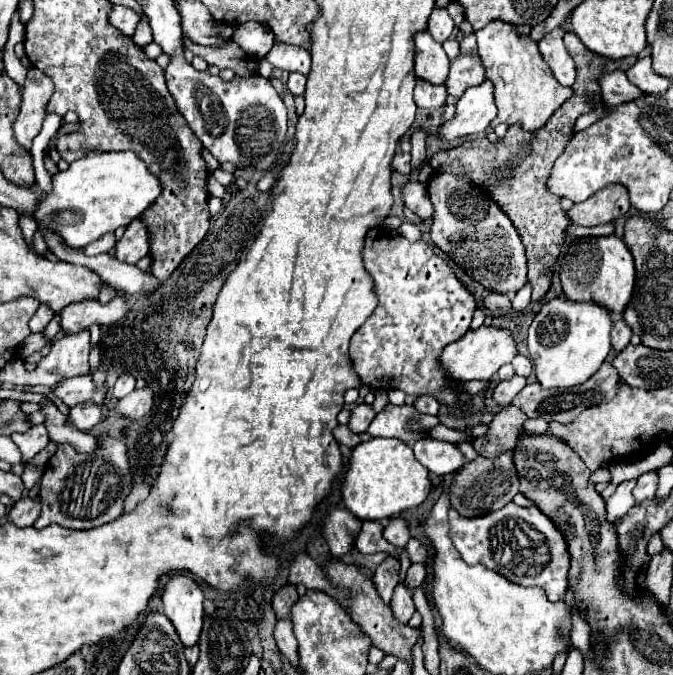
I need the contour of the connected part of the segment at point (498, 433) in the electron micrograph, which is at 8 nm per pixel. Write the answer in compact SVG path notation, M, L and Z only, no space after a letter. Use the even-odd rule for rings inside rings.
M504 407L500 413L494 415L492 423L488 425L488 433L474 441L476 451L482 457L494 459L514 447L518 441L518 433L528 417L518 407Z

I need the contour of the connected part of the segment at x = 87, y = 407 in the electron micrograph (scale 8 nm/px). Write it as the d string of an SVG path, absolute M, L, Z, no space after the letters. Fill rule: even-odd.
M82 403L82 405L76 405L70 409L68 419L76 429L90 431L102 419L102 413L104 413L102 407L92 405L92 403Z

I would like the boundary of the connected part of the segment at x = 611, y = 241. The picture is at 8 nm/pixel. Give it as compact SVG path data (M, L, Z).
M584 237L570 243L568 253L562 259L560 281L564 295L572 301L598 301L612 315L622 315L622 311L630 303L630 295L634 291L634 261L626 243L616 237Z

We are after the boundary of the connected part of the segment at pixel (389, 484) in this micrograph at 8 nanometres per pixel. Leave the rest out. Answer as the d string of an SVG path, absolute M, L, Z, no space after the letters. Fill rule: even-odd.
M374 437L352 449L352 459L342 483L344 505L362 521L390 519L418 507L430 493L428 471L416 461L412 447L398 439Z

